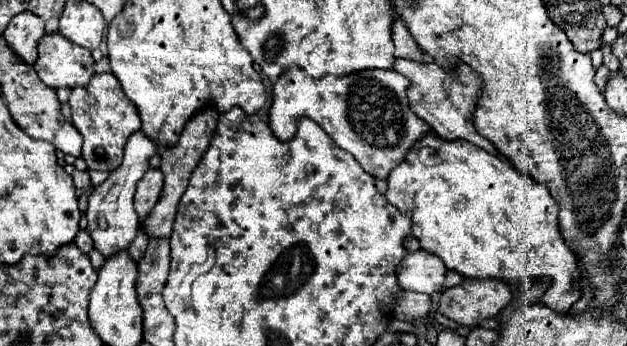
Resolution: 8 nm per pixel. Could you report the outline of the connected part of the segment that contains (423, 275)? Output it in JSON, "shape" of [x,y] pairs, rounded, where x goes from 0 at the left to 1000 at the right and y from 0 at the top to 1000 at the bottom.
{"shape":[[[665,723],[649,734],[633,769],[633,815],[643,838],[691,850],[700,844],[710,809],[710,769],[697,740]]]}

